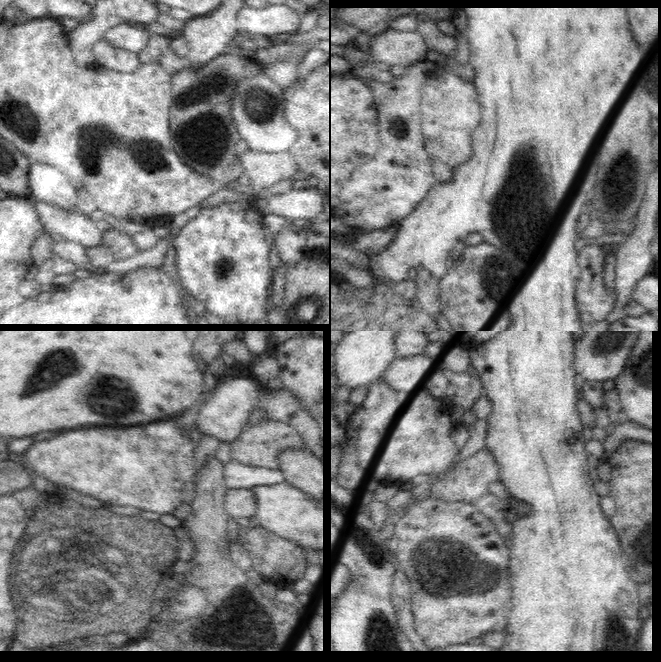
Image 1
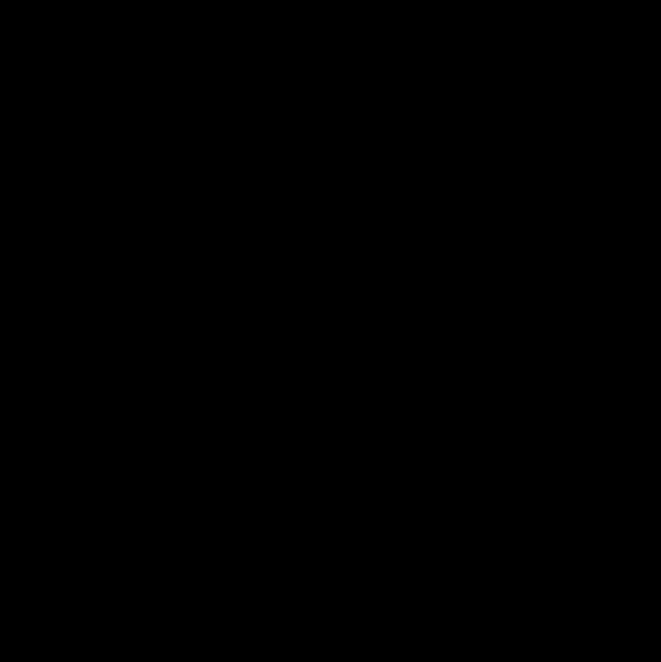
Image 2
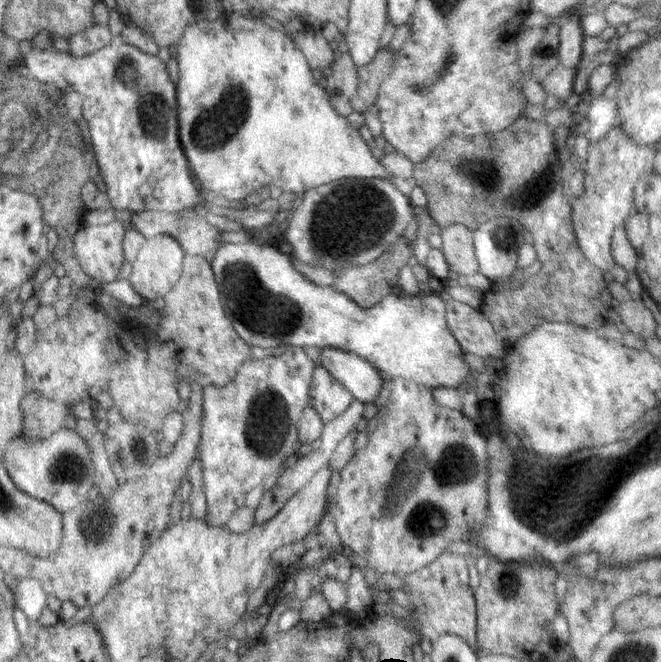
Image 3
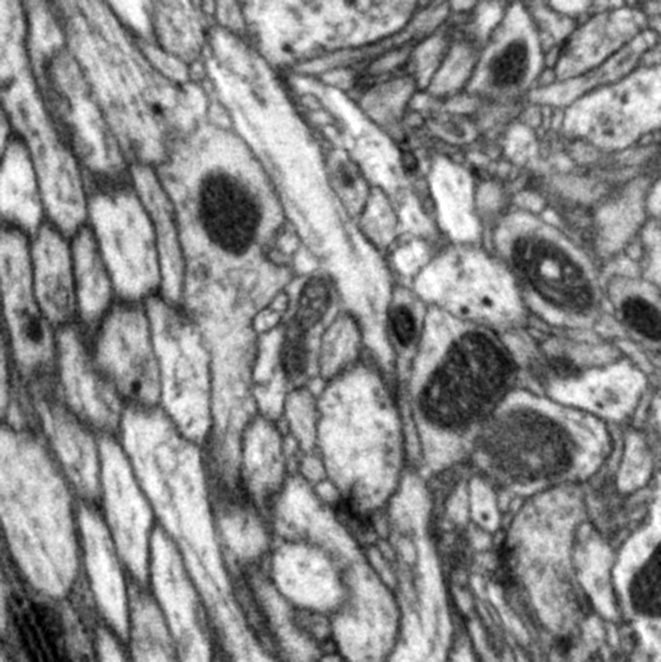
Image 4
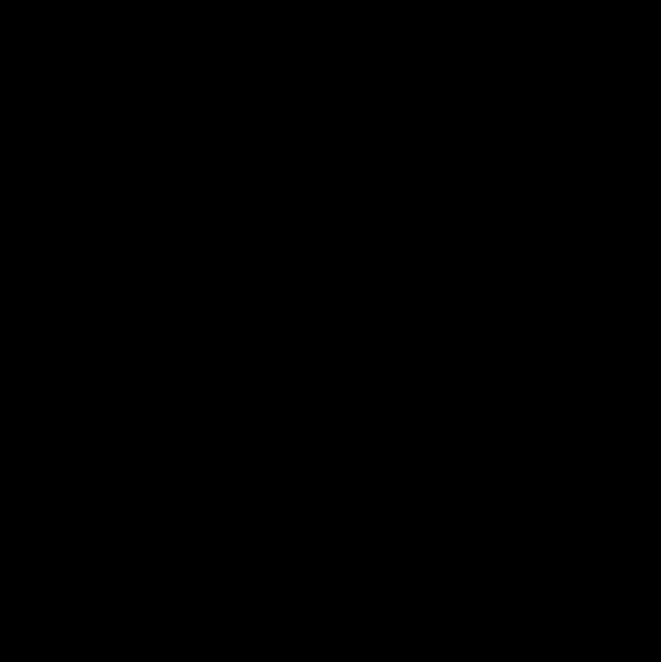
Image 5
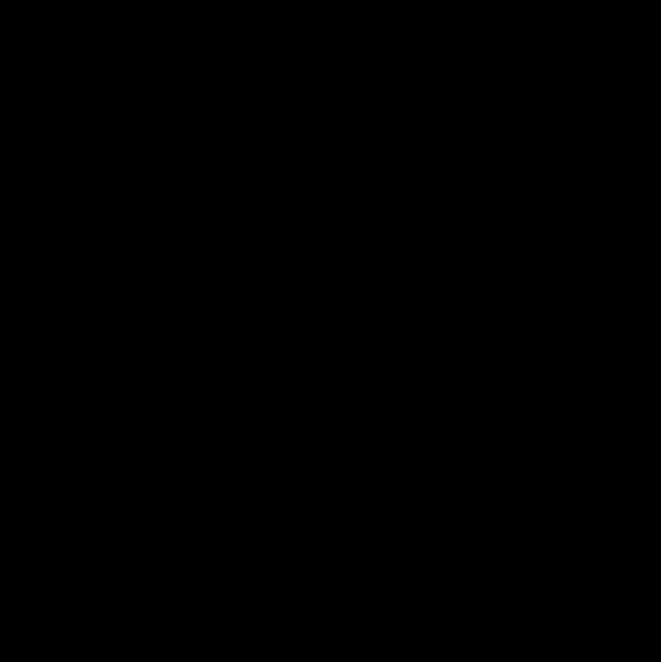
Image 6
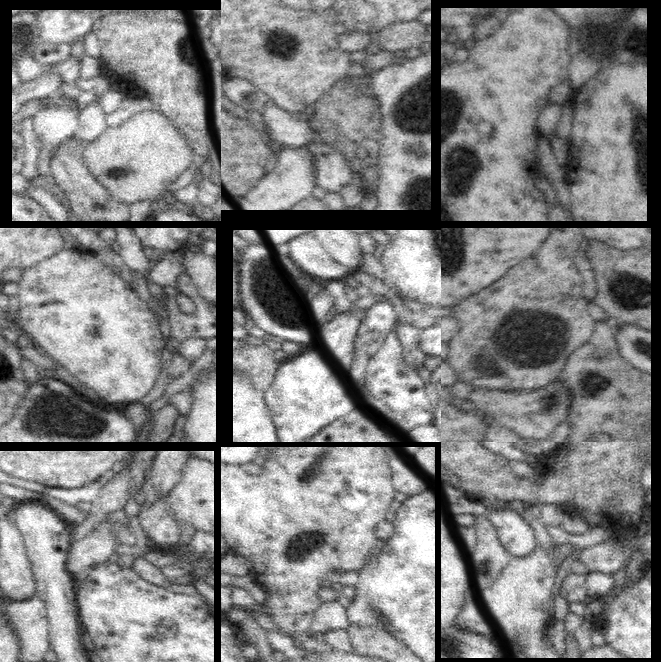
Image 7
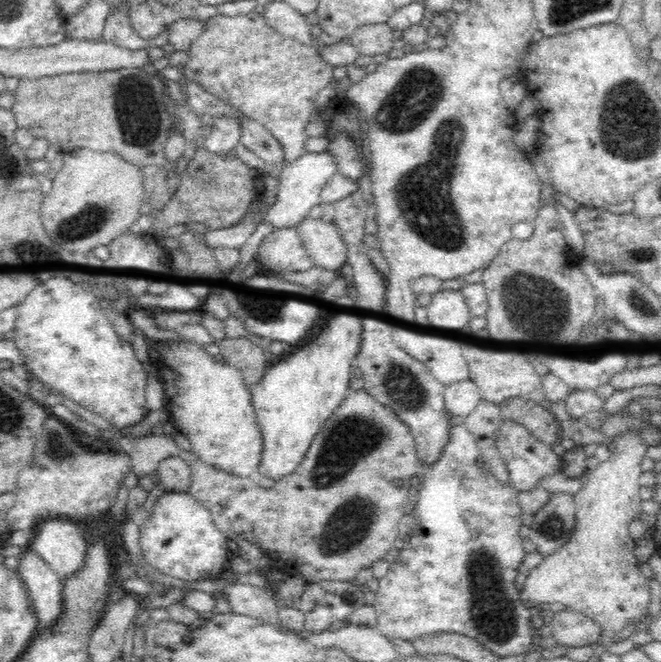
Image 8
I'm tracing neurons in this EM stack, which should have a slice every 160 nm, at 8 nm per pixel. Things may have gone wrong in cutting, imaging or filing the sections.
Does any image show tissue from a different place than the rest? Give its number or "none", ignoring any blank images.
4

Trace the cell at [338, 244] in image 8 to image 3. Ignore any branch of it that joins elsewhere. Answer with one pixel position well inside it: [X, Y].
[458, 252]

